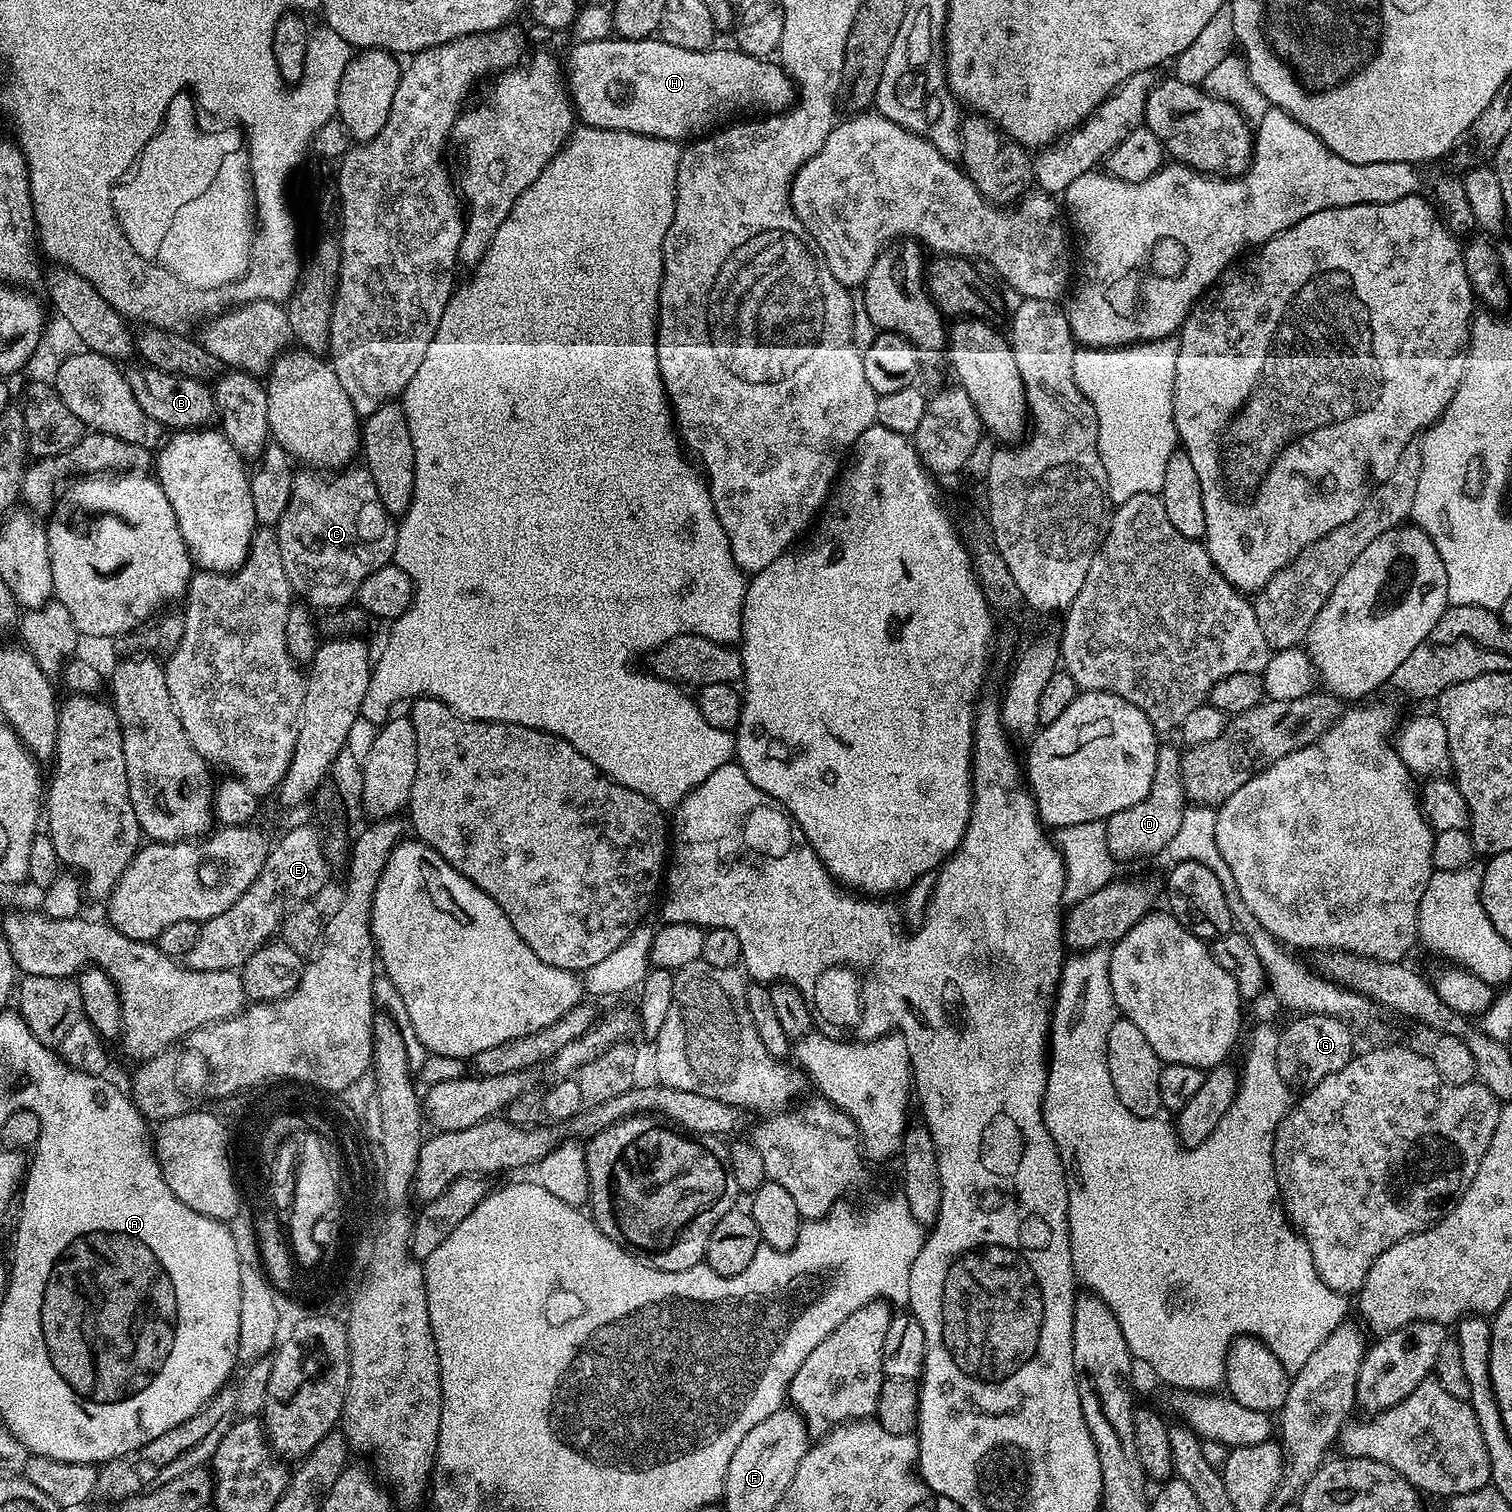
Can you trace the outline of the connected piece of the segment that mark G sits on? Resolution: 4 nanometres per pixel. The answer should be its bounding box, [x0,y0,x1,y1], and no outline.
[1278,1012,1354,1090]

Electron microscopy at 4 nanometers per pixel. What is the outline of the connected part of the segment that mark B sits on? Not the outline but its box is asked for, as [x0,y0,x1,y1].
[127,366,216,430]

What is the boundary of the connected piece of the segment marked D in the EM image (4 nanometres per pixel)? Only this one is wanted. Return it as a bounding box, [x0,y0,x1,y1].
[1106,743,1186,861]

